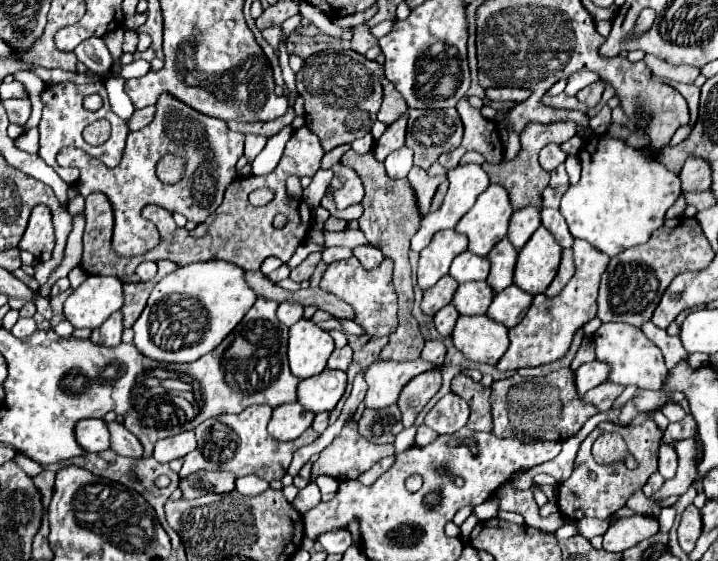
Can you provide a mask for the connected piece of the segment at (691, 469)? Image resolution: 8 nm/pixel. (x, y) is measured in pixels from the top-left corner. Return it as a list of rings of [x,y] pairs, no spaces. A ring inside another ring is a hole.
[[[688,437],[676,441],[674,449],[678,453],[678,471],[672,481],[666,481],[662,485],[662,491],[654,493],[654,499],[682,495],[698,477],[698,465],[702,459],[702,441],[698,441],[696,437]]]

